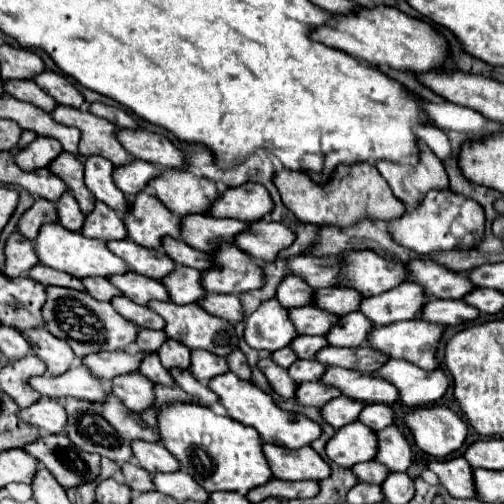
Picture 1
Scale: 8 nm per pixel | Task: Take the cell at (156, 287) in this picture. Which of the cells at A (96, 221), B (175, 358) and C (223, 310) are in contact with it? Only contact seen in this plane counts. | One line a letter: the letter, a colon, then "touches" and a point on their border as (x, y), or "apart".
A: apart
B: apart
C: apart

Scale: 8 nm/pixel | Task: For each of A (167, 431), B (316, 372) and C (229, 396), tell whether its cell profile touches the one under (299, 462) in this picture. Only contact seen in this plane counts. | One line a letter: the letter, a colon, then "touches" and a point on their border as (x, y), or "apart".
A: touches (267, 460)
B: apart
C: touches (286, 447)

